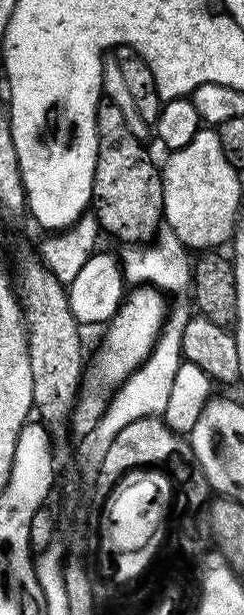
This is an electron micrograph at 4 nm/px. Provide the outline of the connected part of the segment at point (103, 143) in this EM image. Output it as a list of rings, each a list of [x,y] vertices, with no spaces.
[[[109,102],[99,103],[98,109],[96,110],[96,126],[98,127],[98,157],[96,158],[96,170],[94,171],[94,201],[92,209],[99,218],[101,224],[101,231],[106,232],[110,236],[115,236],[118,240],[123,240],[123,245],[126,246],[141,246],[147,242],[153,241],[155,237],[159,235],[160,225],[163,223],[164,217],[162,214],[162,173],[159,165],[153,164],[152,161],[146,160],[146,152],[142,149],[143,141],[132,134],[132,130],[128,126],[128,122],[124,118],[124,114],[120,110],[120,106]]]

